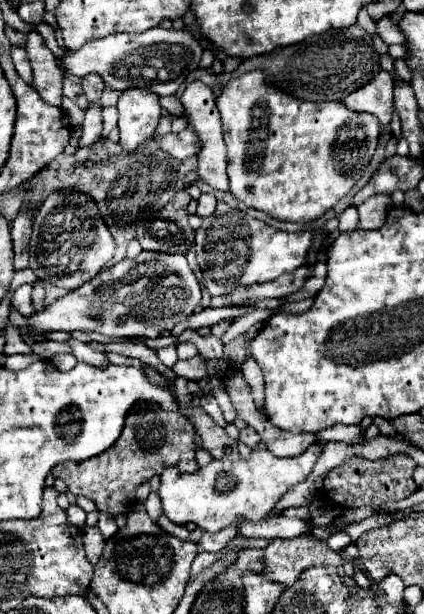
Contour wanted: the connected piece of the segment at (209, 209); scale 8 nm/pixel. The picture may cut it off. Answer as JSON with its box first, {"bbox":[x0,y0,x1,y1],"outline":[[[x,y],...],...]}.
{"bbox":[197,194,217,218],"outline":[[[201,194],[201,198],[197,200],[197,216],[199,218],[207,218],[209,214],[215,212],[215,204],[217,204],[217,198],[213,194]]]}

